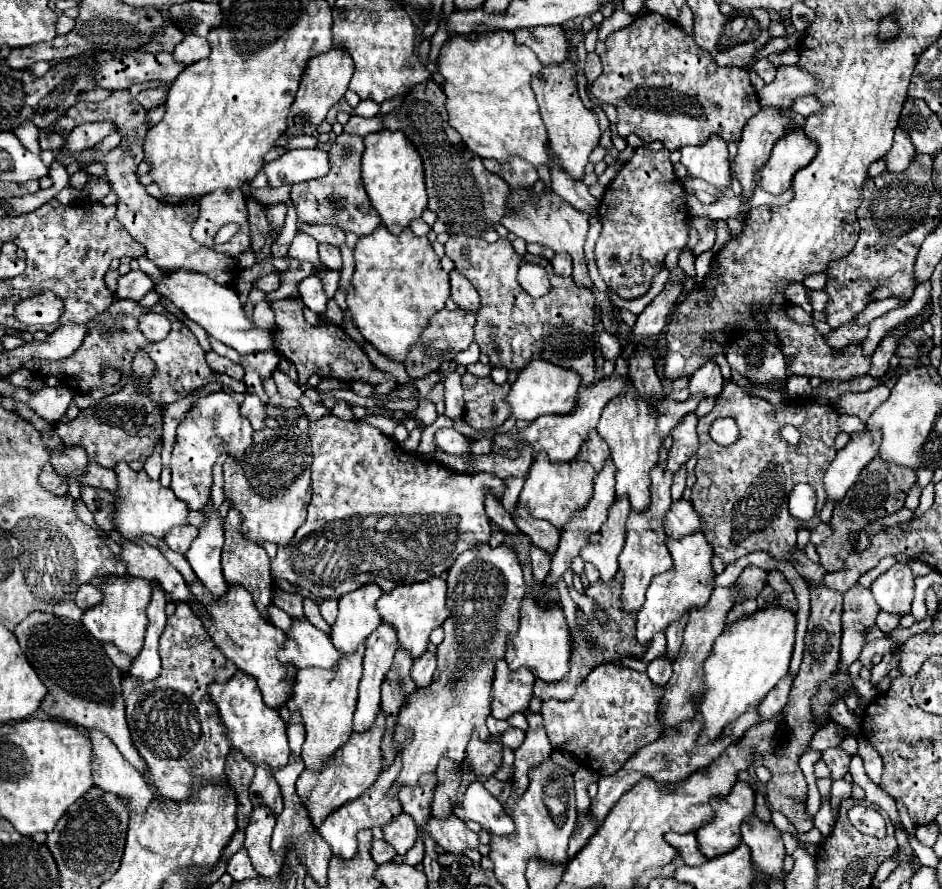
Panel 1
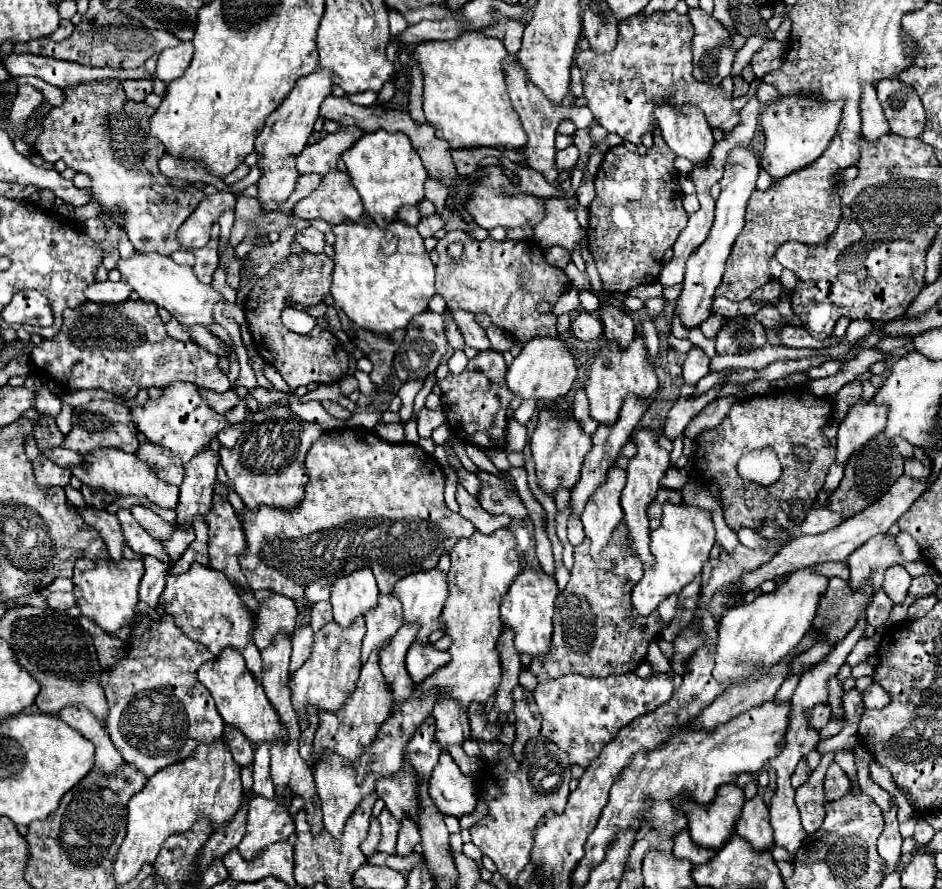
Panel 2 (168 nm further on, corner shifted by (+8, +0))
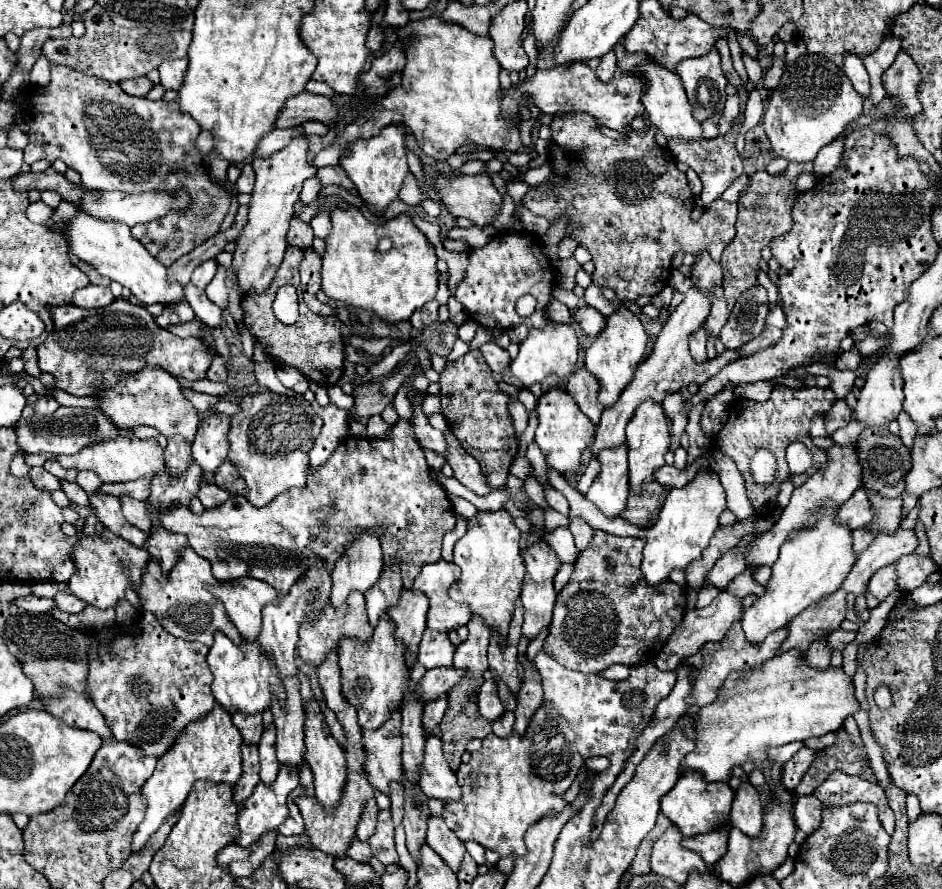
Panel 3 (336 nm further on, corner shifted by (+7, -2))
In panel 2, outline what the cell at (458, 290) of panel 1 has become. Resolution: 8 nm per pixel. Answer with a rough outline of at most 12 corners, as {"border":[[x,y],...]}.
{"border":[[449,310],[467,346],[489,350],[475,312]]}

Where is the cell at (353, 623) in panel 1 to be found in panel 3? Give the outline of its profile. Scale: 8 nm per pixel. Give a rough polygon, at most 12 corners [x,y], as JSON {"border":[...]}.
{"border":[[374,532],[354,538],[332,570],[332,604],[366,592],[384,568]]}

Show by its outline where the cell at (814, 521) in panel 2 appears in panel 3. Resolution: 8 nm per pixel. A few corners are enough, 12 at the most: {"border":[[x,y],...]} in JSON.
{"border":[[862,488],[844,502],[838,520],[852,530],[872,522],[874,510]]}

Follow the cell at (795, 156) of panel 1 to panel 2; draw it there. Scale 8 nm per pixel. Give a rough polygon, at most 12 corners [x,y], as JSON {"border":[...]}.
{"border":[[783,96],[761,114],[777,182],[817,160],[841,102]]}

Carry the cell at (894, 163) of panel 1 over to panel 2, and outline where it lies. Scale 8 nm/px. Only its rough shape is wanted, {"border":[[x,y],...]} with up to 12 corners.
{"border":[[863,86],[863,138],[889,134],[875,88]]}

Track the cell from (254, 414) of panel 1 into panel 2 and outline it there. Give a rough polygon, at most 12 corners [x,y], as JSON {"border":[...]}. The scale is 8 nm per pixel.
{"border":[[201,390],[203,398],[219,414],[227,414],[239,404],[239,394],[227,390],[215,394]]}

